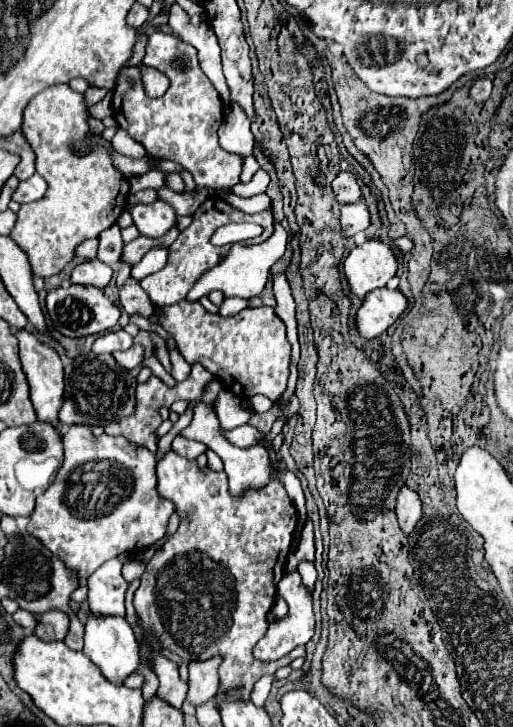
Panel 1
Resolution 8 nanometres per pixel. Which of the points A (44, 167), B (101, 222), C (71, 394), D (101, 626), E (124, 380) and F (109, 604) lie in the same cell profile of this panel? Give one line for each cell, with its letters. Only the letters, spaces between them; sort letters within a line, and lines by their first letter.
A B
C E
D
F

